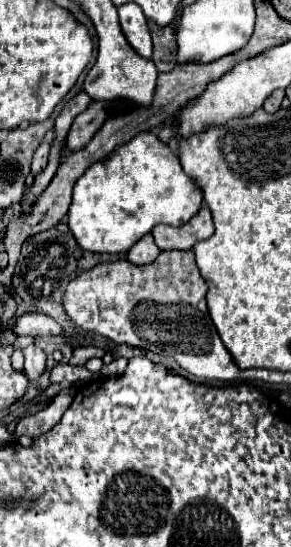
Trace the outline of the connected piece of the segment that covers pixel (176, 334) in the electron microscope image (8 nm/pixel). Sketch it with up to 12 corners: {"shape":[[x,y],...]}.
{"shape":[[194,251],[98,263],[62,305],[84,331],[234,381]]}

